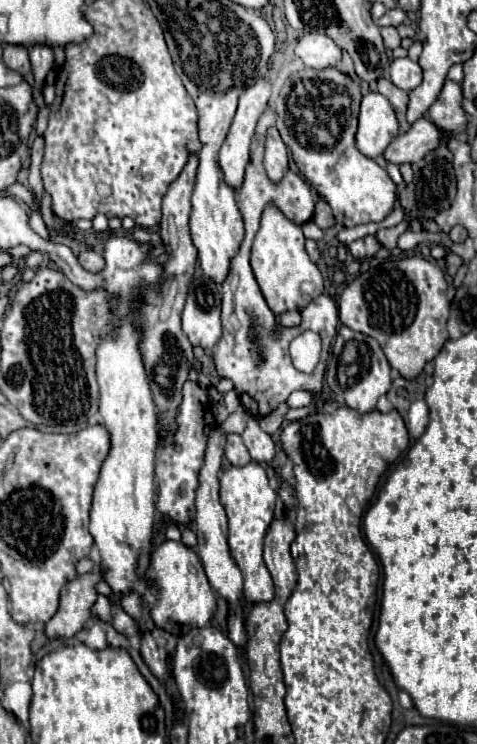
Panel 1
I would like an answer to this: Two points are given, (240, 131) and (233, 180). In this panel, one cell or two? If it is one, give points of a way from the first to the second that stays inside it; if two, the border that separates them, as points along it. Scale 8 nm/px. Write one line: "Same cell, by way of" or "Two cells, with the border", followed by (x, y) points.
Same cell, by way of (237, 156)

